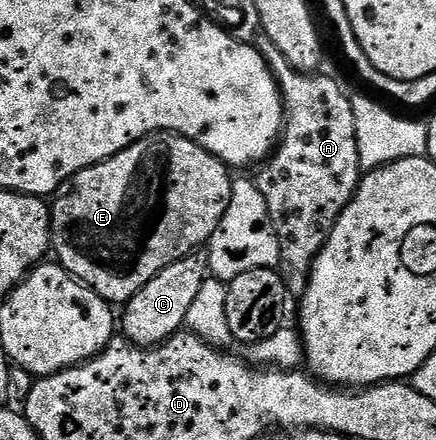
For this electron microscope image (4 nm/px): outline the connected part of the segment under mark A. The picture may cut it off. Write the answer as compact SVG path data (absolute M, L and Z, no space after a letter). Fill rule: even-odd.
M263 39L261 43L262 56L270 64L278 80L278 89L282 91L284 127L276 151L257 169L256 183L260 194L264 194L264 202L268 202L268 214L272 214L272 226L276 230L282 255L280 271L289 295L301 298L306 292L306 278L310 275L314 259L320 254L324 242L328 242L332 226L336 226L364 175L360 150L356 146L356 114L352 110L351 97L346 96L345 90L336 81L329 80L323 74L297 72L272 41Z

